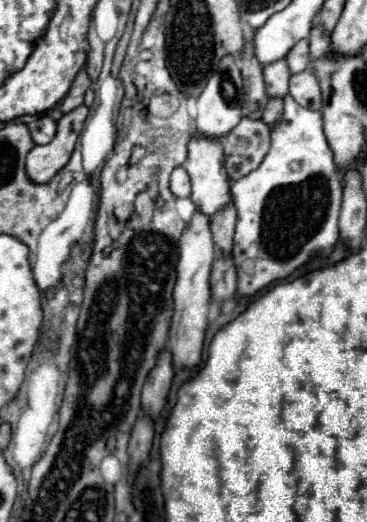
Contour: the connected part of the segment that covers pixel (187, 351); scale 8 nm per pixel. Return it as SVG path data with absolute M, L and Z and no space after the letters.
M195 209L189 225L179 237L179 261L175 267L177 281L173 289L173 319L171 319L171 329L165 345L167 349L171 349L177 367L193 367L201 361L205 327L207 327L207 311L211 301L209 275L211 275L211 265L215 261L215 253L217 251L209 229L209 217L199 209Z

